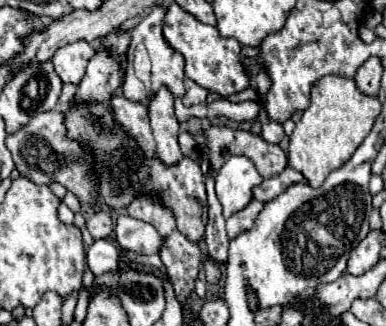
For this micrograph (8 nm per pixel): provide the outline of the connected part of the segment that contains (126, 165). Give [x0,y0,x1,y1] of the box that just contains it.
[67,105,207,241]

